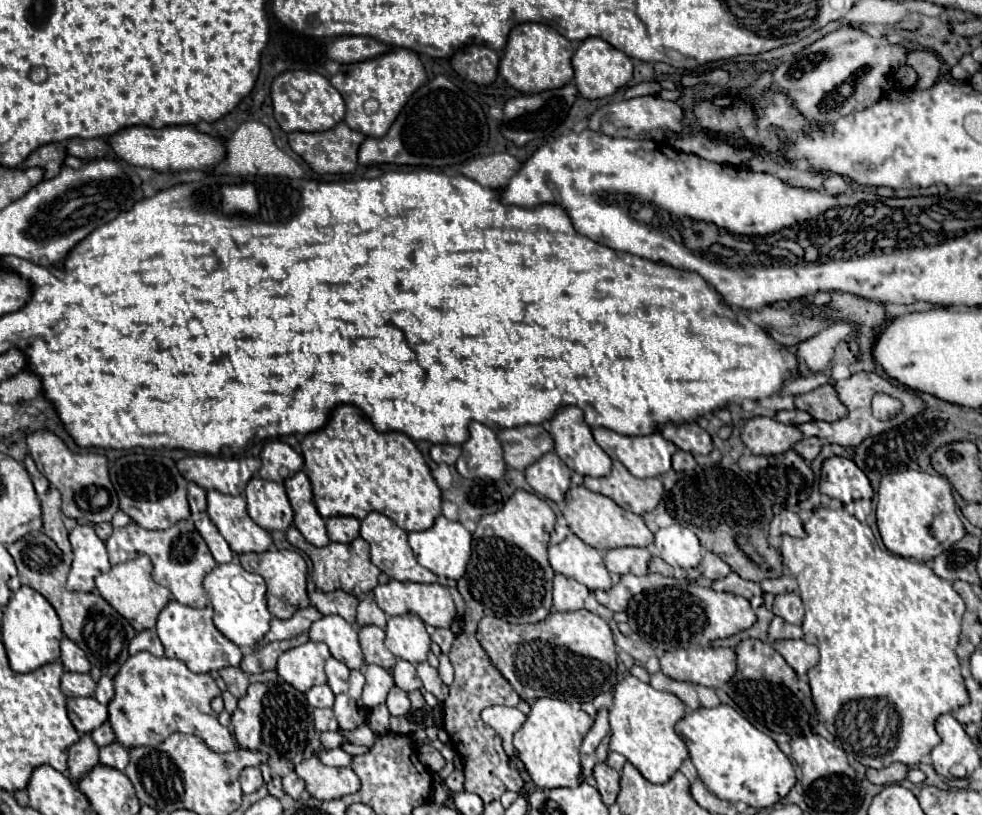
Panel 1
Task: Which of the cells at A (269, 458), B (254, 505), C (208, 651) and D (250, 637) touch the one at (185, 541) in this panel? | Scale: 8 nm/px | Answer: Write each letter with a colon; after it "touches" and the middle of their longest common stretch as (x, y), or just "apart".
A: apart
B: apart
C: touches (188, 604)
D: touches (203, 583)

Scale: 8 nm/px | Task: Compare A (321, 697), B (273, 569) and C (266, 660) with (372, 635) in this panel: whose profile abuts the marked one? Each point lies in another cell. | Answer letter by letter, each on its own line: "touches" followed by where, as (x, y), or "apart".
A: apart
B: apart
C: apart

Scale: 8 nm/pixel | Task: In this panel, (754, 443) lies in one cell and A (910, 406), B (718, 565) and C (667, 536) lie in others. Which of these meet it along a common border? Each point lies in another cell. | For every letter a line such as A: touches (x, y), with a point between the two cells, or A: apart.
A: touches (801, 431)
B: apart
C: apart

